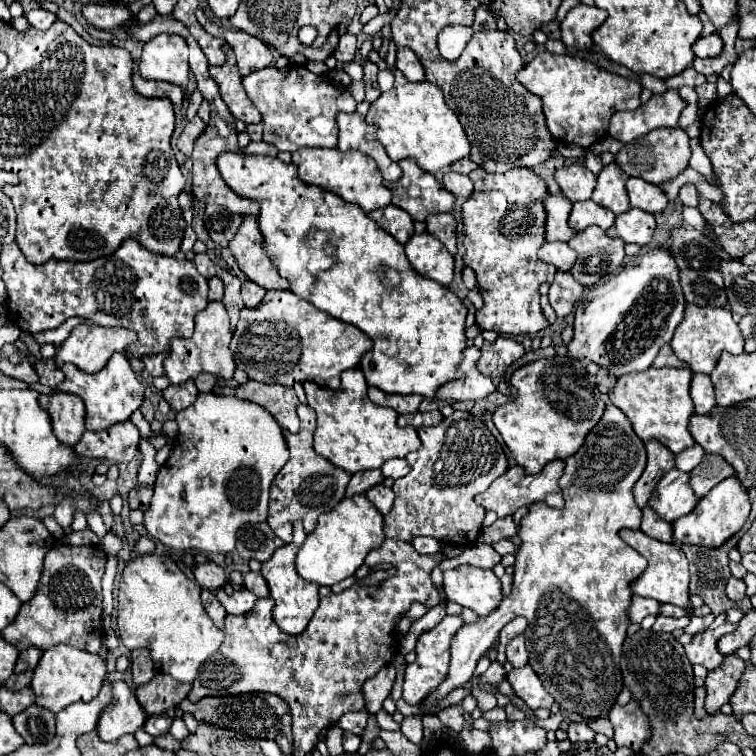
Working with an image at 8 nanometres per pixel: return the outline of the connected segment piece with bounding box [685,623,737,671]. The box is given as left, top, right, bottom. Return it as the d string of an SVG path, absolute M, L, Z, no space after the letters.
M723 623L719 627L715 627L713 631L705 631L705 633L697 633L693 637L693 641L689 645L685 645L685 655L693 665L703 665L707 671L717 669L723 663L723 655L717 651L717 639L725 633L735 631L737 625L731 623Z

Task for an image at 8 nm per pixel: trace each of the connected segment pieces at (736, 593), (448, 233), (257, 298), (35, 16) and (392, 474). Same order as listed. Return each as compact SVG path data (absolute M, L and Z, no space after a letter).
M731 577L729 581L727 581L727 597L731 599L731 601L741 601L743 597L745 597L745 583L741 581L741 579L735 579L735 577Z
M437 213L437 215L429 215L427 217L427 233L433 233L447 249L449 253L457 253L457 247L455 247L455 239L457 239L457 233L455 233L455 219L451 213Z
M247 279L247 281L241 285L241 297L243 297L245 307L257 307L257 305L261 303L261 299L265 297L265 289Z
M33 9L27 13L27 21L35 29L47 29L51 23L57 21L57 17L55 17L55 13L45 11L45 9Z
M389 459L383 463L381 467L381 473L385 479L399 479L399 477L405 477L409 473L409 463L405 459Z

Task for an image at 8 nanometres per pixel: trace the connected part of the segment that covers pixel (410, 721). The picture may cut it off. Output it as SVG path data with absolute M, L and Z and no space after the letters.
M411 715L411 717L405 717L403 723L401 723L401 733L413 741L415 745L419 745L423 741L423 725L421 725L421 715Z

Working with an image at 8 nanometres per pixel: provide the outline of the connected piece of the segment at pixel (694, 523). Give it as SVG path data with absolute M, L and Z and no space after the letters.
M727 477L717 487L713 487L707 493L707 497L699 501L699 505L695 507L695 513L689 513L687 517L681 517L673 523L673 541L679 545L717 549L745 525L749 511L751 511L751 503L749 503L747 491L739 485L737 477Z

